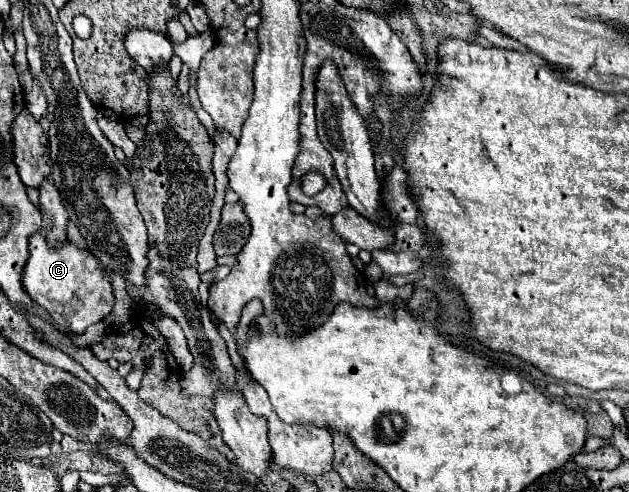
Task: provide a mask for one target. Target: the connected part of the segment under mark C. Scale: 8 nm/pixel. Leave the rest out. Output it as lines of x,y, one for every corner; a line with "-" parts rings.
37,230
29,238
29,254
23,270
23,286
57,324
71,328
75,334
83,334
87,326
101,322
113,310
113,286
89,250
79,250
71,240
67,240
63,248
47,248
47,236
43,236
43,230

